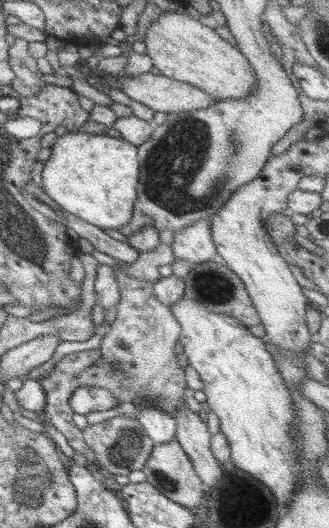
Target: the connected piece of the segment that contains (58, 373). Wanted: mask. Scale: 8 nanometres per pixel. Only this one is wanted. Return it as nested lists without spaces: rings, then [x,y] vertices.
[[[99,349],[82,351],[77,355],[69,355],[61,358],[56,364],[50,367],[49,373],[40,374],[40,378],[38,379],[39,384],[42,386],[44,395],[45,395],[45,404],[41,409],[45,416],[48,418],[46,424],[52,425],[54,429],[57,429],[64,435],[68,445],[73,449],[75,455],[80,454],[83,455],[87,459],[86,468],[90,470],[90,473],[95,478],[100,478],[108,485],[110,482],[104,476],[104,472],[97,465],[97,461],[94,459],[93,453],[91,449],[84,443],[81,430],[76,428],[76,426],[72,422],[72,415],[74,412],[69,404],[70,396],[72,392],[79,386],[77,382],[77,373],[86,373],[86,369],[88,369],[94,363],[98,363],[98,357],[100,356]]]

